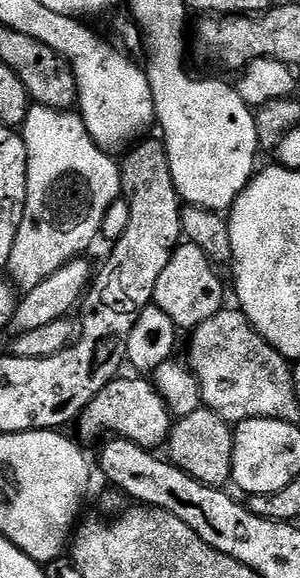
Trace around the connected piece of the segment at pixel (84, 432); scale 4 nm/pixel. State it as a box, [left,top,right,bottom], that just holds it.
[76,376,175,452]

